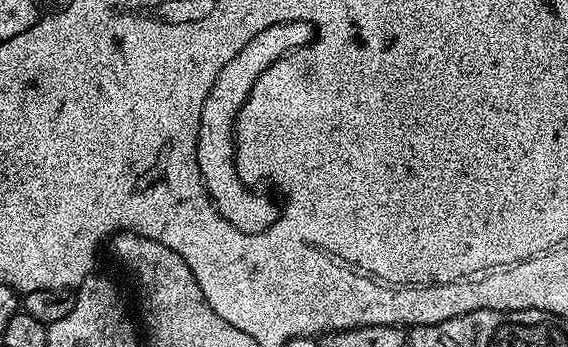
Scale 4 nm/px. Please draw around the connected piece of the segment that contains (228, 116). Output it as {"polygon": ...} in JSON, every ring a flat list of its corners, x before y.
{"polygon":[[294,23,294,27,274,27,274,31,262,31,262,35,254,39,254,43,240,49,240,53,232,57,234,63,230,63,226,71,220,71,216,81,212,81,212,89,208,89,208,97,204,97,204,109,200,109,200,133,196,141,196,165,200,169,200,177,204,181,215,209,220,213,220,217,224,217,224,221,228,221,228,225,232,225,232,229,237,231,238,217,242,223,246,221,244,225,248,227,250,227,250,219,258,219,258,217,252,217,250,201,246,201,248,203,248,217,246,217,246,209,242,209,238,199,243,189,232,191,232,183,238,185,240,182,236,181,238,171,232,171,234,122,238,120,240,109,248,93,252,93,252,85,256,85,260,73,264,73,264,69,280,61,282,51,286,51,286,47,298,47,298,43,306,43,306,35,310,35,310,27,302,27,302,23]]}

